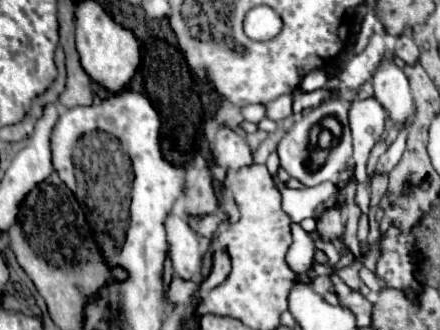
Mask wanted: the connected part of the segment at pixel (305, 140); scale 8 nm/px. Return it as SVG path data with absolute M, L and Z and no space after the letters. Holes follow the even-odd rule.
M341 100L323 102L323 104L319 104L317 108L311 108L311 112L307 112L307 114L283 136L283 140L281 140L279 146L277 146L277 152L279 152L279 158L281 158L281 166L287 170L287 174L289 174L291 178L299 180L303 186L317 186L317 184L321 184L321 182L335 182L335 180L337 180L337 174L347 166L347 162L349 162L351 154L353 154L347 110L349 110L349 108L347 108ZM327 116L333 116L333 118L341 124L343 134L341 134L337 146L335 146L335 148L329 152L329 156L325 158L325 162L319 164L319 166L315 166L315 164L311 162L311 154L309 154L309 130L311 130L315 124L319 124L323 118L327 118Z

